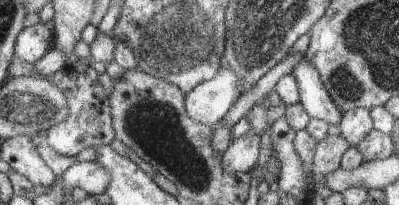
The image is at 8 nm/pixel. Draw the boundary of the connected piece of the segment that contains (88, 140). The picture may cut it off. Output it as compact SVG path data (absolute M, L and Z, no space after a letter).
M72 57L60 70L48 74L47 77L44 76L64 94L70 115L56 126L50 126L46 130L47 146L54 152L74 157L86 146L90 148L106 146L115 139L111 125L110 104L108 104L105 90L98 83L98 75L89 62Z

